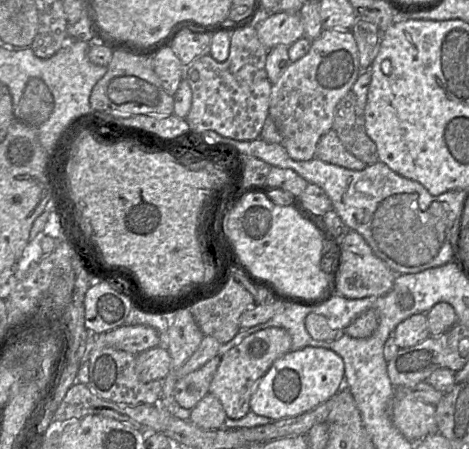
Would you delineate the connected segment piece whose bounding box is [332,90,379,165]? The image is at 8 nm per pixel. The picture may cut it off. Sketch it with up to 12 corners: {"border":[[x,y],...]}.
{"border":[[350,90],[334,109],[334,130],[348,152],[379,161],[364,109]]}

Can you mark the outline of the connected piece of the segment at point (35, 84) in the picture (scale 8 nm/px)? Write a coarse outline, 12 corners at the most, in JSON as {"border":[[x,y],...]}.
{"border":[[30,78],[14,117],[38,127],[53,112],[46,84]]}

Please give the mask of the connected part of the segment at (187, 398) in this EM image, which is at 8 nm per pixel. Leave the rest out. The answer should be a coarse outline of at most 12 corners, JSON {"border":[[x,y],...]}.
{"border":[[221,357],[176,381],[173,398],[191,410],[209,393]]}

